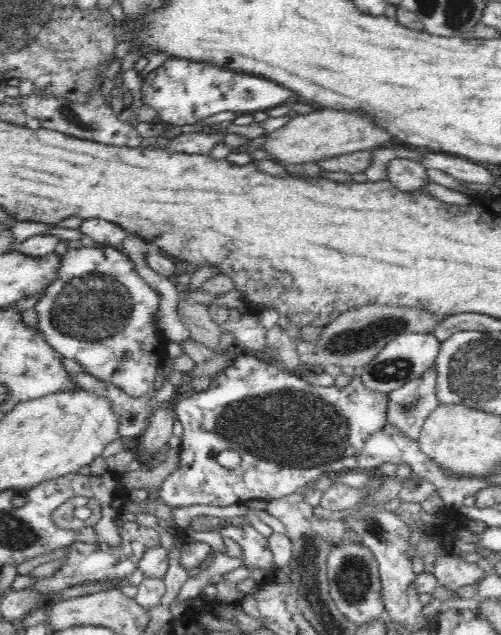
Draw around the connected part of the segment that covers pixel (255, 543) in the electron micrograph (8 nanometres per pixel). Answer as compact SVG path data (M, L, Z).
M221 524L217 531L221 536L232 538L243 550L242 562L246 568L252 570L265 570L269 576L276 571L273 554L269 547L268 538L264 538L250 524L244 526L225 526Z

